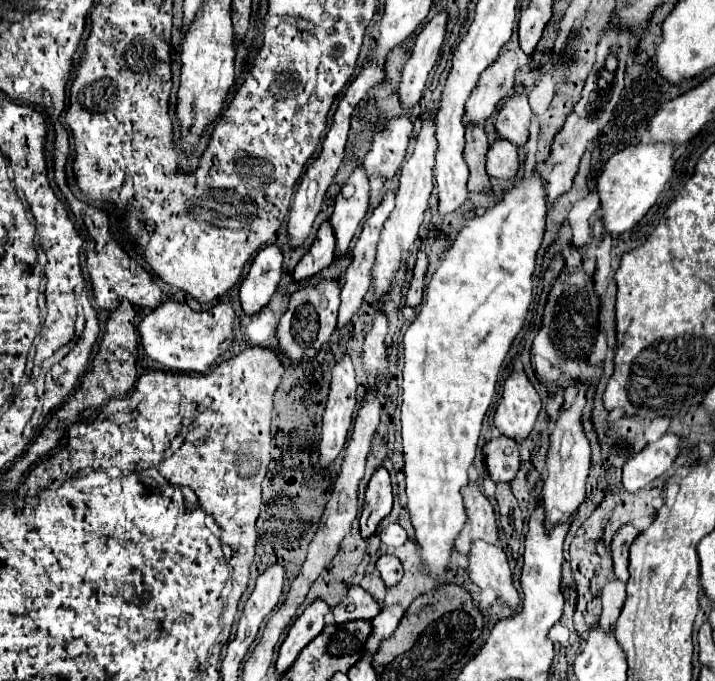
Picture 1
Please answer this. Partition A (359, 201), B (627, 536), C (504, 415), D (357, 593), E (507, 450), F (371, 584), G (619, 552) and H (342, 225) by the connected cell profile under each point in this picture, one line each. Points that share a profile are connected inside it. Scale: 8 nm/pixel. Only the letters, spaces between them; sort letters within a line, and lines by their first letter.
A H
B G
C
D
E
F

